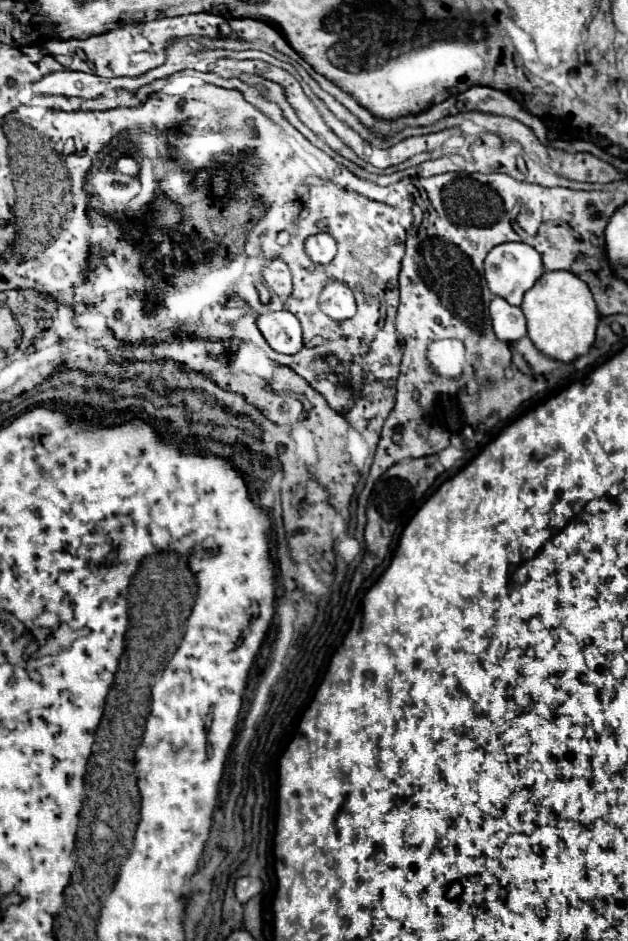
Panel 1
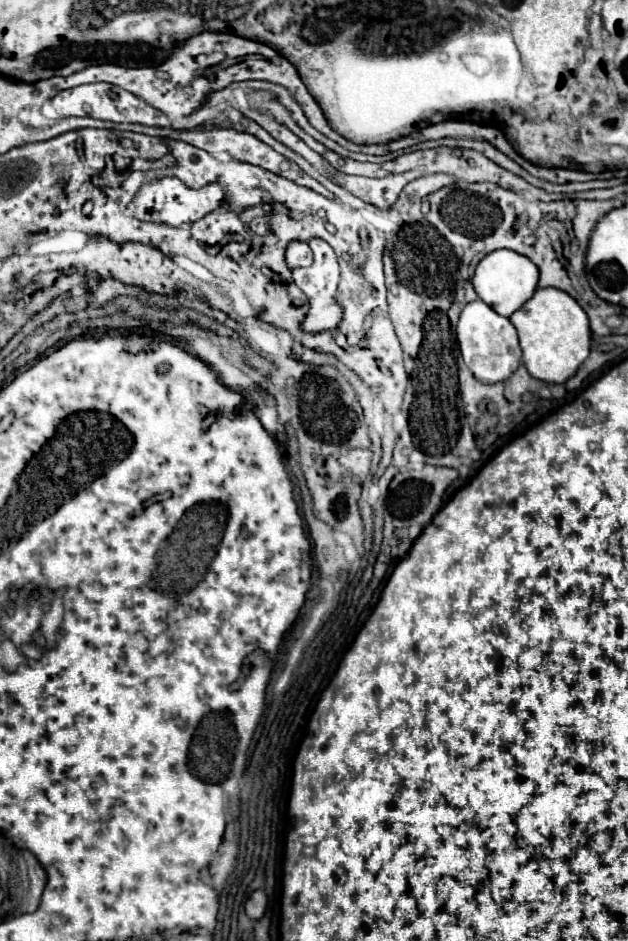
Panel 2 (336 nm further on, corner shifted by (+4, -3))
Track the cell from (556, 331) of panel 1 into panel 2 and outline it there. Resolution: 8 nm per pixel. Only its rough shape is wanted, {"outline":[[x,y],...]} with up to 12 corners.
{"outline":[[540,287],[510,315],[528,373],[564,383],[586,361],[588,315]]}

